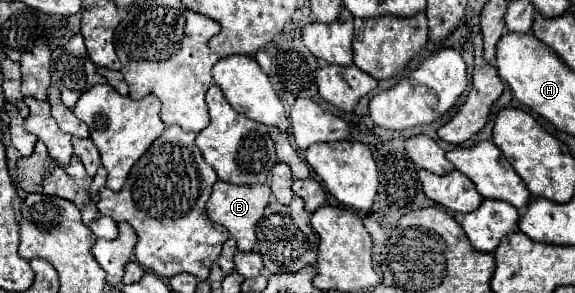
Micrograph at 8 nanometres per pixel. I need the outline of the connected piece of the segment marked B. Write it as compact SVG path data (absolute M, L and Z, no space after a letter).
M216 181L214 191L206 203L206 213L214 223L224 225L238 243L238 251L252 251L256 245L256 223L262 217L264 207L270 203L268 185L232 185Z

